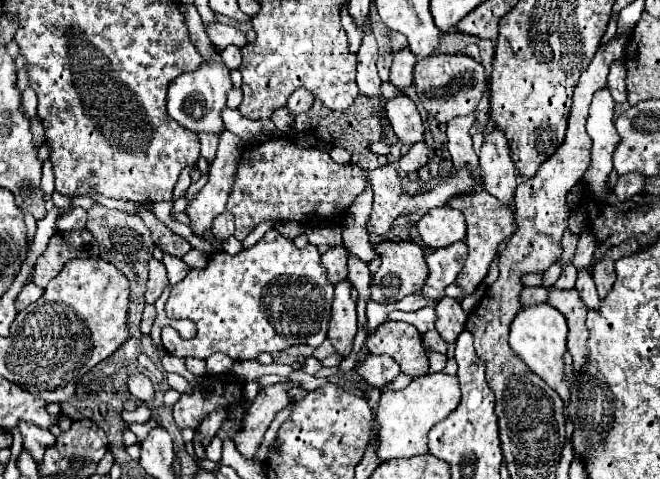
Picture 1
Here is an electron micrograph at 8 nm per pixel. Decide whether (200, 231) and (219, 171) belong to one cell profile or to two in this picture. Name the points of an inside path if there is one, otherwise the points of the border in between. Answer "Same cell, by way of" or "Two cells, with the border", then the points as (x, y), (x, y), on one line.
Same cell, by way of (209, 201)

